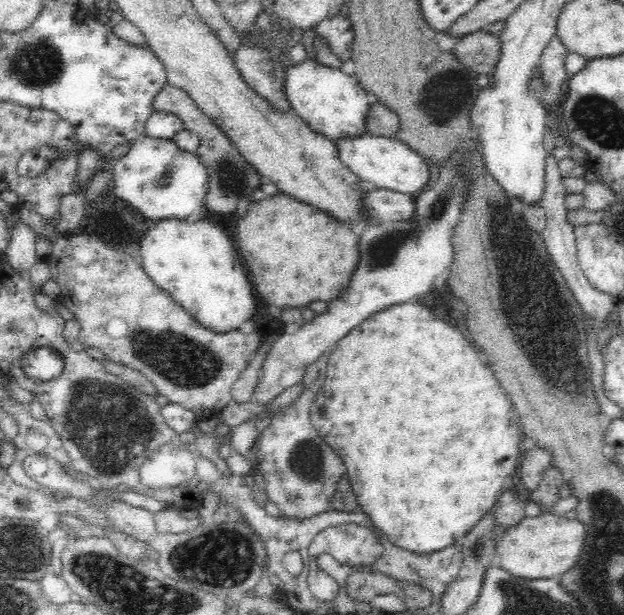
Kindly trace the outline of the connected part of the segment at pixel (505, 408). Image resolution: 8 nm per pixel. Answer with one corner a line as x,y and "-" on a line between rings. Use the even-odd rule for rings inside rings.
407,301
371,315
348,332
347,336
339,339
329,353
323,386
311,405
310,419
321,438
341,456
341,461
347,468
346,476
351,481
353,493
363,513
370,517
374,529
384,539
390,539
403,549
419,553
437,552
457,544
460,537
467,535
471,528
481,522
487,510
495,508
501,490
509,480
516,478
523,447
517,416
513,420
509,418
513,404
505,398
505,392
495,380
493,372
481,362
481,351
475,349
459,328
451,323
447,324
447,321
427,310
423,304

